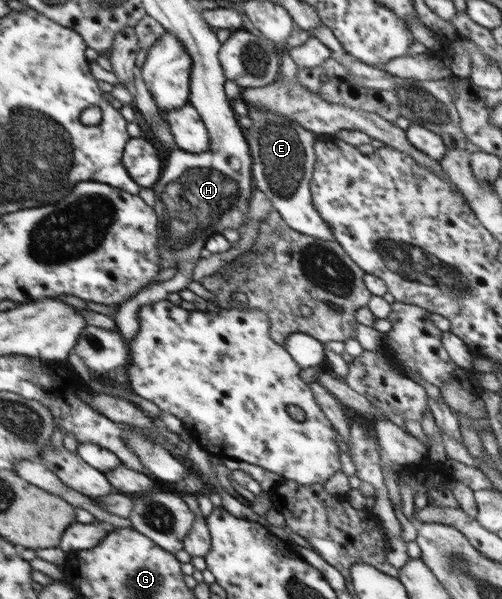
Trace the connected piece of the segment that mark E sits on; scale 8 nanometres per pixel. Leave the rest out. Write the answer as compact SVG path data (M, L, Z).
M248 107L248 117L252 119L253 125L244 129L244 134L253 160L254 187L267 196L273 209L279 212L291 229L319 240L335 242L328 223L319 215L312 202L310 183L317 159L314 150L316 134L284 115Z

